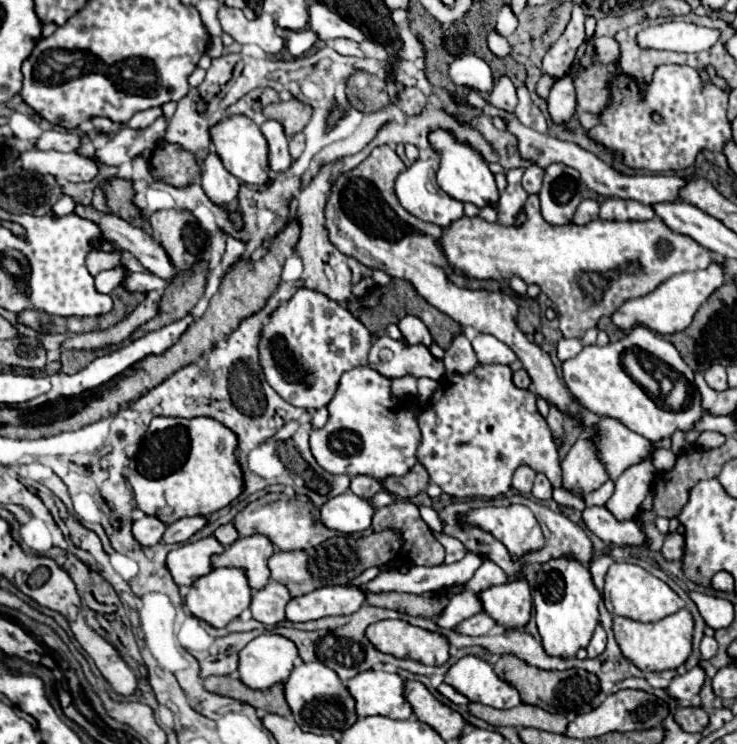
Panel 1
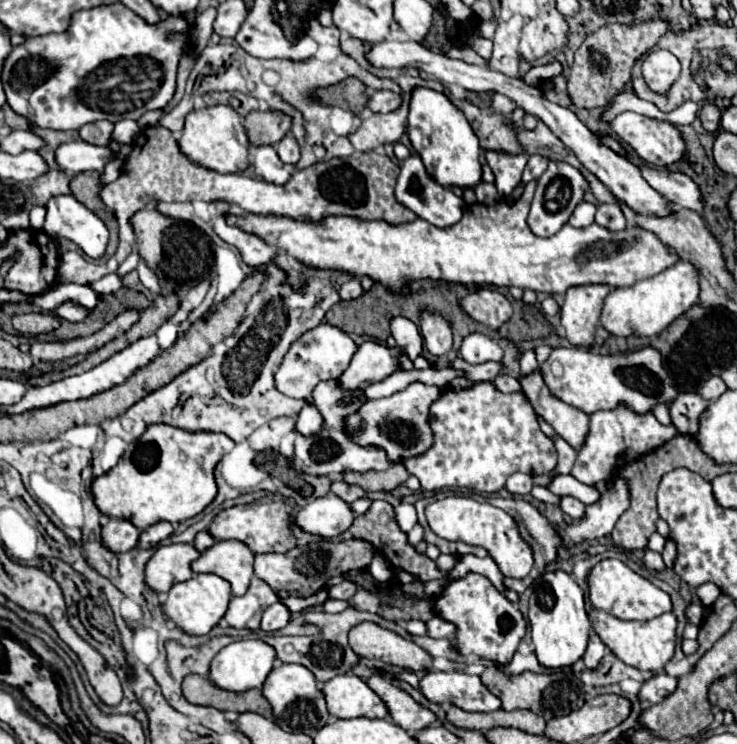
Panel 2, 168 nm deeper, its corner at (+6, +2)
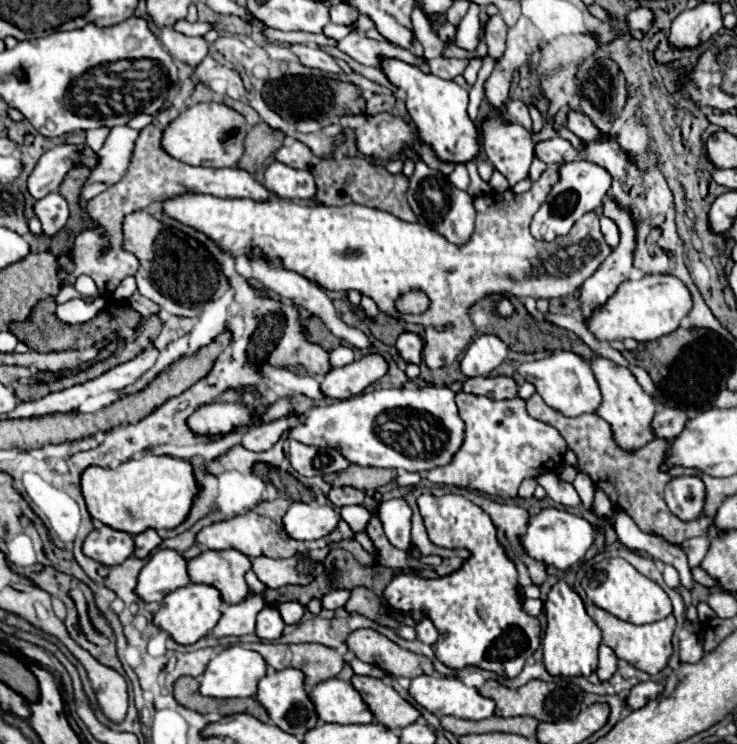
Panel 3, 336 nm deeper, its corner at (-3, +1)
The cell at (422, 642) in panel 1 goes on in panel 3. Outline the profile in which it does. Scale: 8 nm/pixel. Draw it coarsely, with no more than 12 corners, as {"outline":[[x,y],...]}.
{"outline":[[372,629],[350,633],[346,645],[360,661],[392,677],[434,673],[428,657]]}

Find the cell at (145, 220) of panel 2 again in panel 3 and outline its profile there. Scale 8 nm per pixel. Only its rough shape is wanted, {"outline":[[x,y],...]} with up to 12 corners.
{"outline":[[146,211],[124,219],[124,249],[152,271],[164,223]]}

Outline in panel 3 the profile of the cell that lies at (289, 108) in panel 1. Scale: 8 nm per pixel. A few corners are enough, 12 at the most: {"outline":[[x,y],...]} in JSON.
{"outline":[[264,121],[244,139],[240,167],[254,175],[286,135]]}

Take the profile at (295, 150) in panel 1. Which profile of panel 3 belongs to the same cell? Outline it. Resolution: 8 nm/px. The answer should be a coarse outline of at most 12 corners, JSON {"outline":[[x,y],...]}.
{"outline":[[288,141],[276,159],[294,169],[310,169],[312,151],[300,141]]}

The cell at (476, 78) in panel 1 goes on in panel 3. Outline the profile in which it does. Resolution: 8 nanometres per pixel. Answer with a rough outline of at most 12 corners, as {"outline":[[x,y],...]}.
{"outline":[[350,33],[338,49],[354,61],[380,67],[380,59],[404,59],[416,67],[424,57],[390,41]]}

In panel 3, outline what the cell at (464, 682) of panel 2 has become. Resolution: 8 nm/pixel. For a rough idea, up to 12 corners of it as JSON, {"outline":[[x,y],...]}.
{"outline":[[420,675],[408,693],[430,713],[486,719],[496,703],[456,677]]}

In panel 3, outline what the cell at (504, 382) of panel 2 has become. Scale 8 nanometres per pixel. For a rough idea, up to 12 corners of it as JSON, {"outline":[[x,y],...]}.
{"outline":[[504,375],[470,377],[464,393],[514,399],[518,385]]}

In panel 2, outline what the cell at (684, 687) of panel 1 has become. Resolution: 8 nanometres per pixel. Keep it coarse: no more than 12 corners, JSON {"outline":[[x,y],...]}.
{"outline":[[655,674],[639,690],[639,700],[657,704],[677,686],[677,678]]}

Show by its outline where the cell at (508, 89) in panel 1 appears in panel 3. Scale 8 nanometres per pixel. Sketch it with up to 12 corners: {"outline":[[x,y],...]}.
{"outline":[[508,101],[510,121],[532,129],[532,119],[524,101]]}

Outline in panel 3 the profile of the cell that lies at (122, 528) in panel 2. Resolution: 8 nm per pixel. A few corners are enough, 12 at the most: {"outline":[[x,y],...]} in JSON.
{"outline":[[98,523],[84,553],[120,565],[134,553],[134,537]]}

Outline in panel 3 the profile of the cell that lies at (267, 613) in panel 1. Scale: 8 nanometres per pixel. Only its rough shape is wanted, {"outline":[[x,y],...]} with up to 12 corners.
{"outline":[[254,571],[250,595],[222,607],[214,637],[254,633],[256,615],[268,605],[266,587]]}

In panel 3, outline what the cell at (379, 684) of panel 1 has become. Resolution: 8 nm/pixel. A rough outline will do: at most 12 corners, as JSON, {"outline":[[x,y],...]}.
{"outline":[[328,679],[310,691],[326,723],[372,723],[350,681]]}

